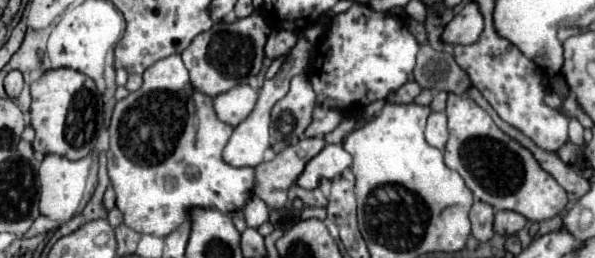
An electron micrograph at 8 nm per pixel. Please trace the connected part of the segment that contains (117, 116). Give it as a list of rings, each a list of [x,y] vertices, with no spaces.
[[[170,55],[166,59],[160,59],[158,63],[154,63],[152,67],[148,67],[144,71],[144,83],[138,91],[132,91],[126,99],[118,101],[116,107],[114,107],[114,113],[112,113],[112,121],[110,121],[110,149],[108,149],[108,175],[110,175],[110,181],[112,181],[112,187],[116,191],[116,207],[122,211],[124,215],[124,223],[138,231],[138,233],[150,233],[150,235],[156,235],[156,237],[166,237],[170,231],[174,231],[180,223],[186,221],[186,211],[188,207],[212,207],[212,209],[218,209],[222,213],[230,213],[230,211],[238,211],[244,207],[244,203],[248,201],[248,197],[252,195],[252,189],[254,189],[254,169],[252,167],[234,167],[234,165],[228,165],[224,159],[222,159],[222,149],[226,147],[230,135],[232,135],[234,127],[230,127],[228,123],[220,121],[214,107],[212,107],[212,99],[208,95],[202,95],[198,91],[194,91],[194,87],[190,85],[190,79],[188,79],[188,69],[184,67],[180,55]]]

